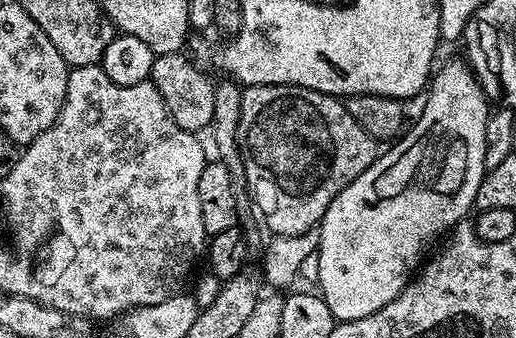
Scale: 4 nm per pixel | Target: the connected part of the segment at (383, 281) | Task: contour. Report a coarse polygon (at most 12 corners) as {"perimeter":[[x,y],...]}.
{"perimeter":[[457,59],[331,201],[334,320],[395,301],[474,210],[491,104]]}

